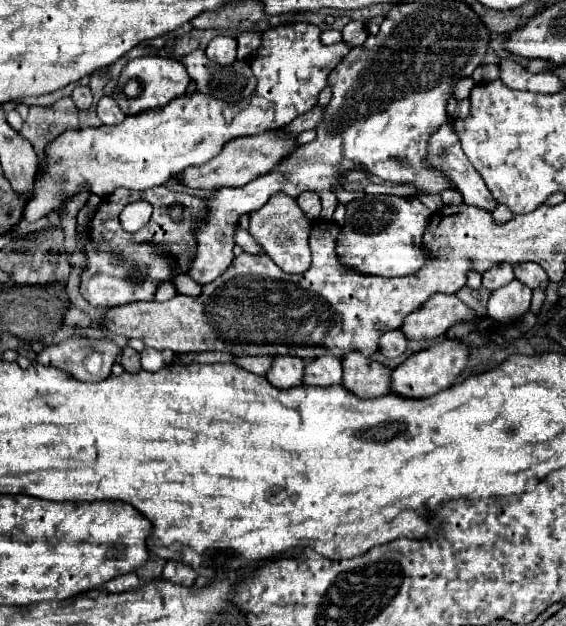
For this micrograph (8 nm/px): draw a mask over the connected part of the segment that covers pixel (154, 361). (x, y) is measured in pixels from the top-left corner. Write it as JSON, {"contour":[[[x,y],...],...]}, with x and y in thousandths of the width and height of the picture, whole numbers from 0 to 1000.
{"contour":[[[258,554],[249,564],[249,586],[263,594],[277,594],[288,585],[309,578],[309,565],[302,559],[274,559]]]}

